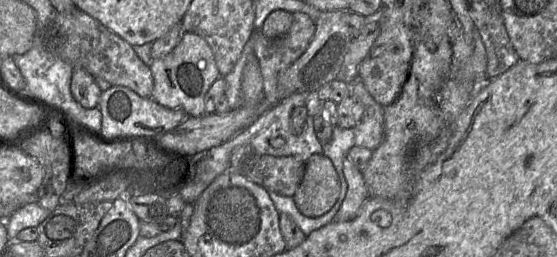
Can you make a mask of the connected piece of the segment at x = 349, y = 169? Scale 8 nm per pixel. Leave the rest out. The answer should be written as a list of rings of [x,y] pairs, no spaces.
[[[348,156],[343,161],[343,173],[347,182],[347,192],[338,213],[333,219],[335,222],[345,222],[355,218],[361,206],[369,197],[362,171],[354,165]]]

